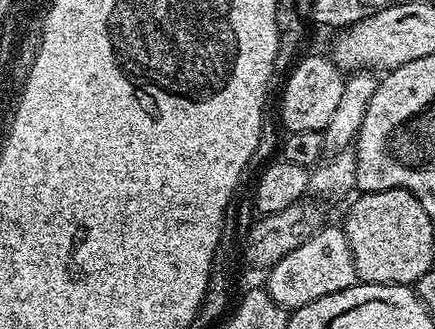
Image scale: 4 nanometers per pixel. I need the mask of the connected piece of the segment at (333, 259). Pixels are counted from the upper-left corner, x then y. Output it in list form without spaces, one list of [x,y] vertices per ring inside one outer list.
[[[321,227],[310,239],[302,242],[286,258],[279,260],[273,268],[267,269],[266,291],[278,306],[295,310],[338,290],[346,290],[357,283],[354,270],[354,254],[350,254],[350,242],[346,242],[343,227]]]

